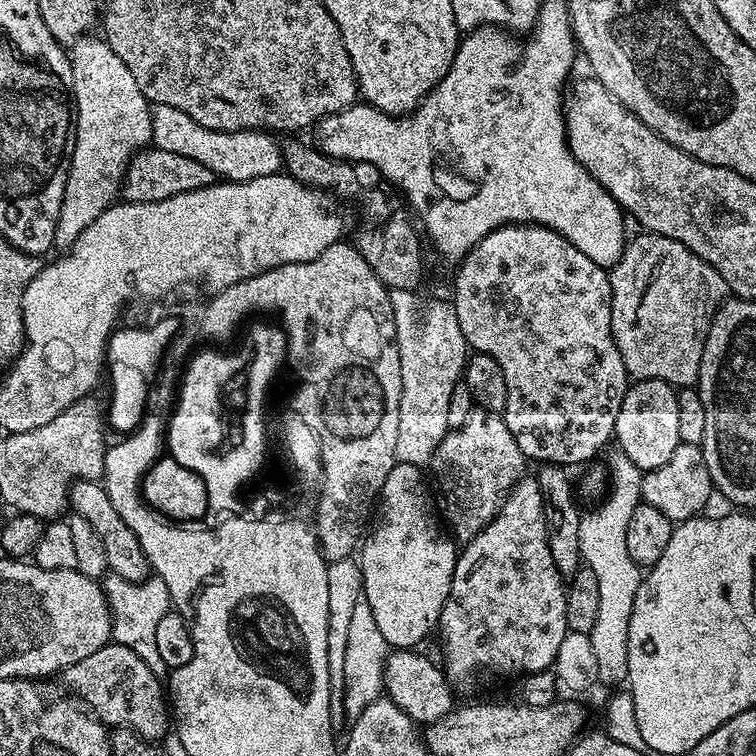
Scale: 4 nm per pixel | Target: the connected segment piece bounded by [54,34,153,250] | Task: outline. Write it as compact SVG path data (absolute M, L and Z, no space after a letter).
M89 34L70 48L72 61L72 81L74 90L74 150L70 158L70 170L66 178L66 190L62 194L62 210L58 214L58 226L54 230L55 247L67 250L105 210L117 203L124 186L124 175L128 164L137 152L152 144L152 109L148 99L138 90L138 82L130 75L130 70L110 50L107 40L96 34Z

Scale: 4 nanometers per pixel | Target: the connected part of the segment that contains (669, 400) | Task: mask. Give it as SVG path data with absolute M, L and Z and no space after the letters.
M637 380L629 387L627 394L622 398L622 410L618 410L614 444L622 454L626 454L626 458L630 458L630 462L634 462L634 466L640 468L641 473L663 466L670 459L670 454L674 454L674 450L680 444L678 438L678 398L676 394L677 389L664 380Z

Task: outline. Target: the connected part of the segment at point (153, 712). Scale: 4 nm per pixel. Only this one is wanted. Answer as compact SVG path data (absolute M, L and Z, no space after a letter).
M109 642L106 646L102 646L102 650L94 650L94 654L90 654L90 658L82 658L82 662L74 662L74 666L63 669L63 676L65 686L73 692L69 693L83 701L92 715L106 726L129 728L143 740L153 742L163 741L164 737L169 735L170 704L166 699L165 685L162 683L161 677L156 676L134 650L115 642Z

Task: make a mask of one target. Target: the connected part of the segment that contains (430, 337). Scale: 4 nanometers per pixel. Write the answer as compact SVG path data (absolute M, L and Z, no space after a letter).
M394 288L391 289L390 295L396 319L396 345L402 362L402 402L398 406L396 459L399 463L413 464L423 469L431 465L435 450L450 431L446 422L446 413L450 411L450 394L454 394L454 386L461 383L470 349L462 334L462 326L458 326L458 314L447 299L432 300L429 304L423 304L411 288Z

